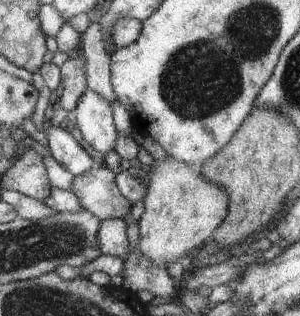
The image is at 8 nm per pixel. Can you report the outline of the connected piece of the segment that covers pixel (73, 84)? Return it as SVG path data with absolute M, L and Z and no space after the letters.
M82 54L72 55L59 68L62 74L61 83L64 87L59 105L69 112L78 106L80 96L87 90L86 74L84 74L86 58Z

